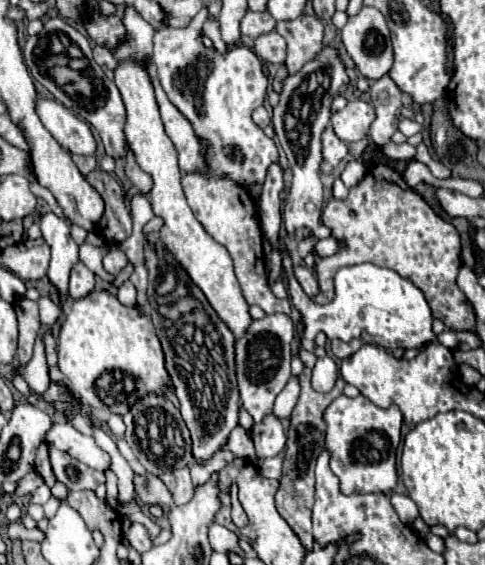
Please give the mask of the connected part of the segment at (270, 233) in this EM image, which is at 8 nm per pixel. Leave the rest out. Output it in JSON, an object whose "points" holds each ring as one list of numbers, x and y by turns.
{"points":[[272,164,268,168,268,176,264,182,264,190,260,196,260,220,266,240,272,244,272,248,278,248,280,242,280,228,282,228,282,216,280,216,280,192,282,192,284,180,282,180,282,168,280,164]]}

